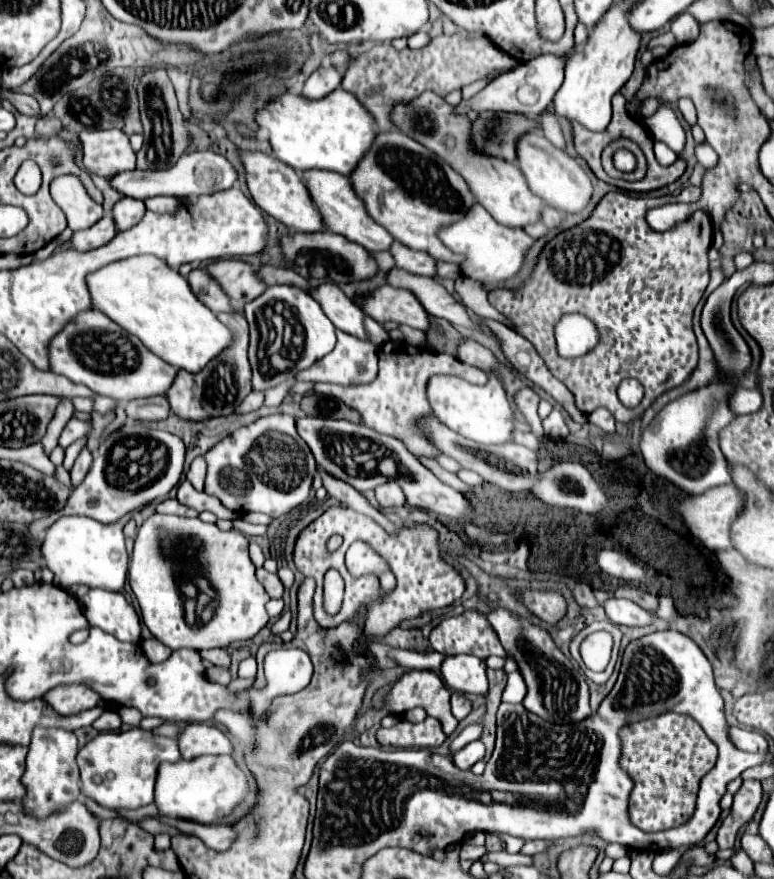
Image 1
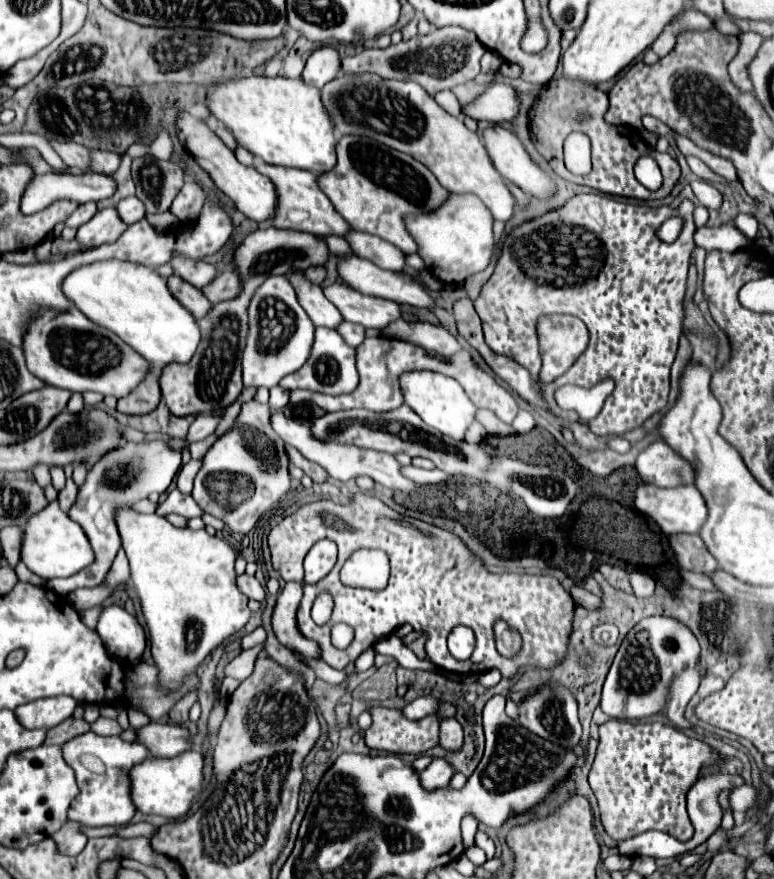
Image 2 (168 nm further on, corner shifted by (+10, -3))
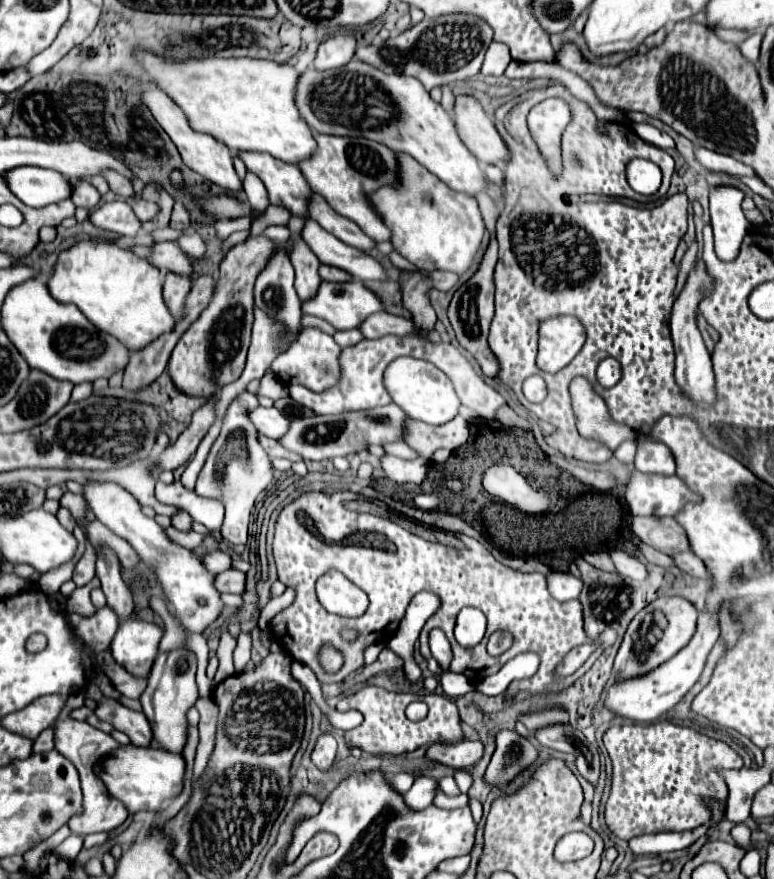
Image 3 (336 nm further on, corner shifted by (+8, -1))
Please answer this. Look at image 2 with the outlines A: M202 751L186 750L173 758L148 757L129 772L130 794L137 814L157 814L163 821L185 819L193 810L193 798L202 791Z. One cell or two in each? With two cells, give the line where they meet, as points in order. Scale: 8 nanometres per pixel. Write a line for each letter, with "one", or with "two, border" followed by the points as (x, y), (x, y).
A: one

